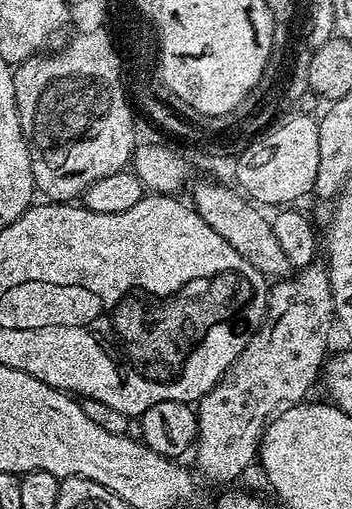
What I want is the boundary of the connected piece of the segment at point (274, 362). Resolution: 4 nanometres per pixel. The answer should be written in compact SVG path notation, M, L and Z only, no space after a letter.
M315 263L306 269L299 269L293 275L275 280L269 286L270 303L266 307L265 321L252 335L248 347L240 351L236 363L232 363L232 367L228 367L228 371L218 380L216 387L212 387L212 391L208 391L197 402L197 472L200 477L202 472L204 480L226 486L237 482L244 469L256 461L258 445L262 442L262 432L266 430L267 423L288 406L301 405L311 396L310 388L317 377L319 380L328 356L326 348L330 345L330 332L336 329L330 271L325 264L321 264Z

